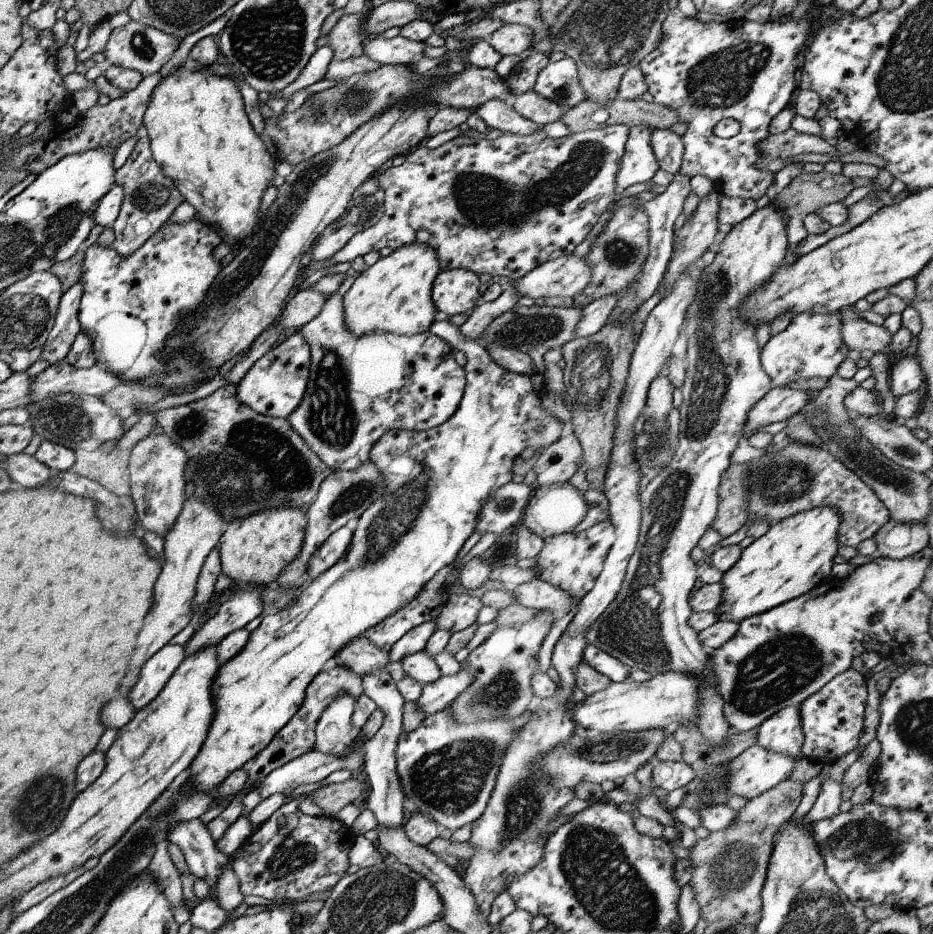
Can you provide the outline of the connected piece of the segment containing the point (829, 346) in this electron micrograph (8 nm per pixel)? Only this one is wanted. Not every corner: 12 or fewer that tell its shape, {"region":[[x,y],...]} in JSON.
{"region":[[840,311],[801,312],[759,348],[771,387],[829,378],[848,355]]}

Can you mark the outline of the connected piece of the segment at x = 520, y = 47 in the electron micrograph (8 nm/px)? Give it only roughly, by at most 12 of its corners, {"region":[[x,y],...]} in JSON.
{"region":[[509,23],[486,39],[506,57],[527,50],[532,30]]}

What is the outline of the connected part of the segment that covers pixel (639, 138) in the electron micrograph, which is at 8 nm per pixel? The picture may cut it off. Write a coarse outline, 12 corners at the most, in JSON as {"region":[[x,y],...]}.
{"region":[[649,126],[628,133],[615,195],[657,172]]}

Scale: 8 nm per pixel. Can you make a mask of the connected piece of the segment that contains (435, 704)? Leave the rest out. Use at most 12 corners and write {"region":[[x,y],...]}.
{"region":[[459,670],[423,686],[415,706],[427,717],[446,708],[473,682]]}

